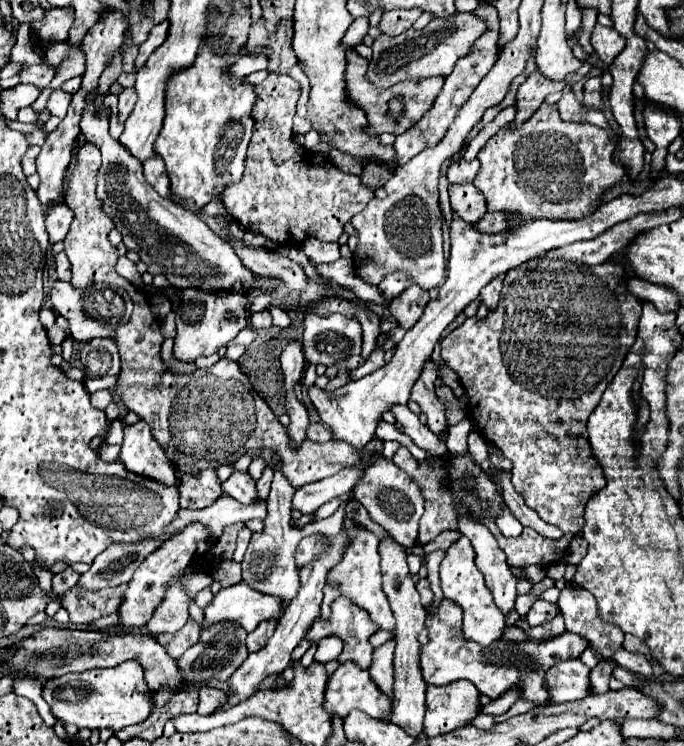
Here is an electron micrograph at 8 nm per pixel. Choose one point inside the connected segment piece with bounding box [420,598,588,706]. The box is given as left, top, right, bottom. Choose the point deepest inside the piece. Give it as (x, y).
(447, 657)

